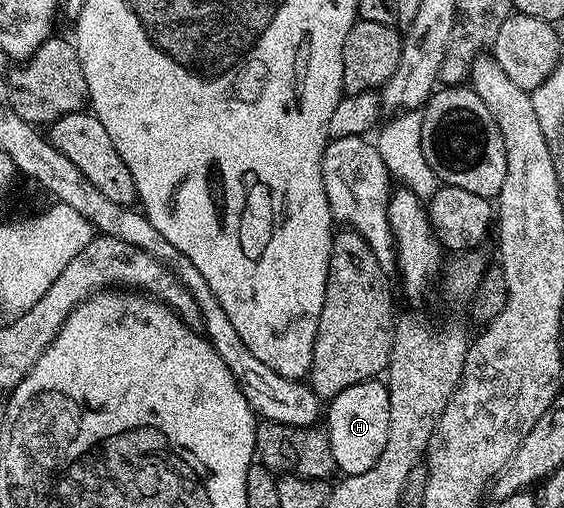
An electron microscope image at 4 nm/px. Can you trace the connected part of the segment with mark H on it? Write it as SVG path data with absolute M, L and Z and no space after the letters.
M381 379L355 383L332 397L327 405L327 417L328 413L327 432L337 469L345 475L371 471L379 455L383 455L383 447L387 447L387 427L391 423L388 384Z

